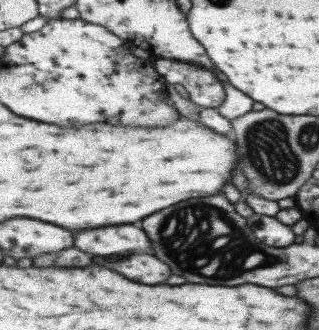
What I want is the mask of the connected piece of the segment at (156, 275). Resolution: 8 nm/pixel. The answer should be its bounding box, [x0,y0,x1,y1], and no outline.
[110,254,170,284]

